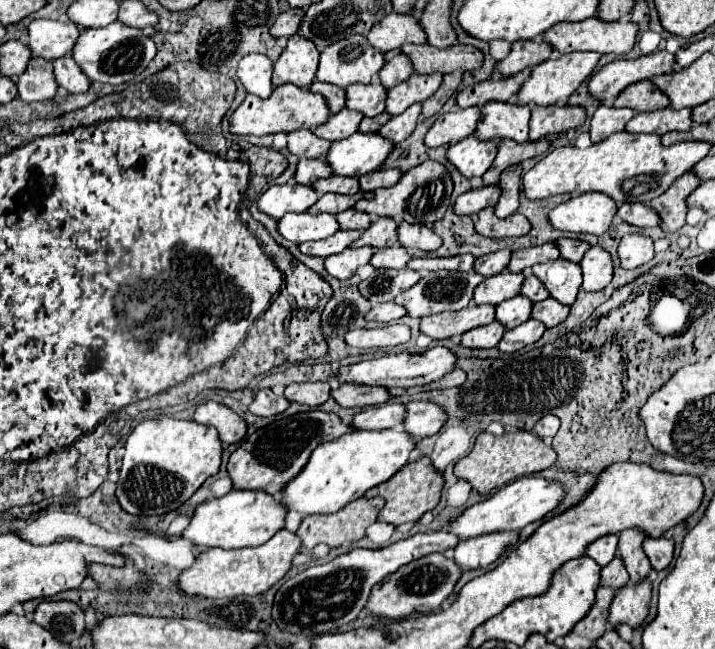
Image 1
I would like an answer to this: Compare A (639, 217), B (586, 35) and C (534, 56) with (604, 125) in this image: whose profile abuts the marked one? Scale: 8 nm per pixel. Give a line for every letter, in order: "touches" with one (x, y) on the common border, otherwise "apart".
A: apart
B: apart
C: apart

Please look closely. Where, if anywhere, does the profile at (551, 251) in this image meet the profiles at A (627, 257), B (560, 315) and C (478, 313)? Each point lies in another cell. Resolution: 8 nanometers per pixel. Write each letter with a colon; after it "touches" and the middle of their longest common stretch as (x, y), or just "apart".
A: apart
B: apart
C: apart

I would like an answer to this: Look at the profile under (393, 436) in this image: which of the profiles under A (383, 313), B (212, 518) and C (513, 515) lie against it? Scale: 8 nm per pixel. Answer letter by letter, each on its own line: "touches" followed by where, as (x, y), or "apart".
A: apart
B: touches (282, 505)
C: apart

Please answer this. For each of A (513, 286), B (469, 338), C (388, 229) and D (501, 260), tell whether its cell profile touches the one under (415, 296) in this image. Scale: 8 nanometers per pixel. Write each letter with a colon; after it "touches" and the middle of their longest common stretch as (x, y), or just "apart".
A: touches (475, 288)
B: apart
C: apart
D: touches (478, 273)

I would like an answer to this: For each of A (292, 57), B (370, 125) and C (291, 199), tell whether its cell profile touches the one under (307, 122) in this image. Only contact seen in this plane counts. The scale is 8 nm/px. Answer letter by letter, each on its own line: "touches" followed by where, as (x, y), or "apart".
A: touches (292, 84)
B: apart
C: apart

